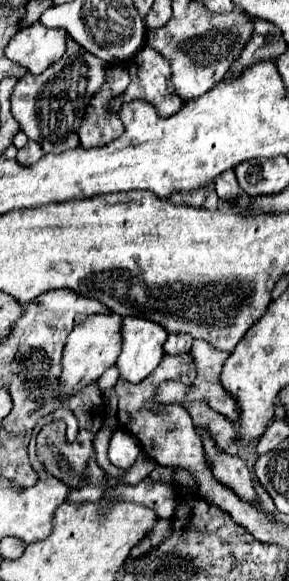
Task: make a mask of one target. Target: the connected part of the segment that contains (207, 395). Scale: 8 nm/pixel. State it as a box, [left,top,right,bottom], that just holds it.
[187,340,239,422]

